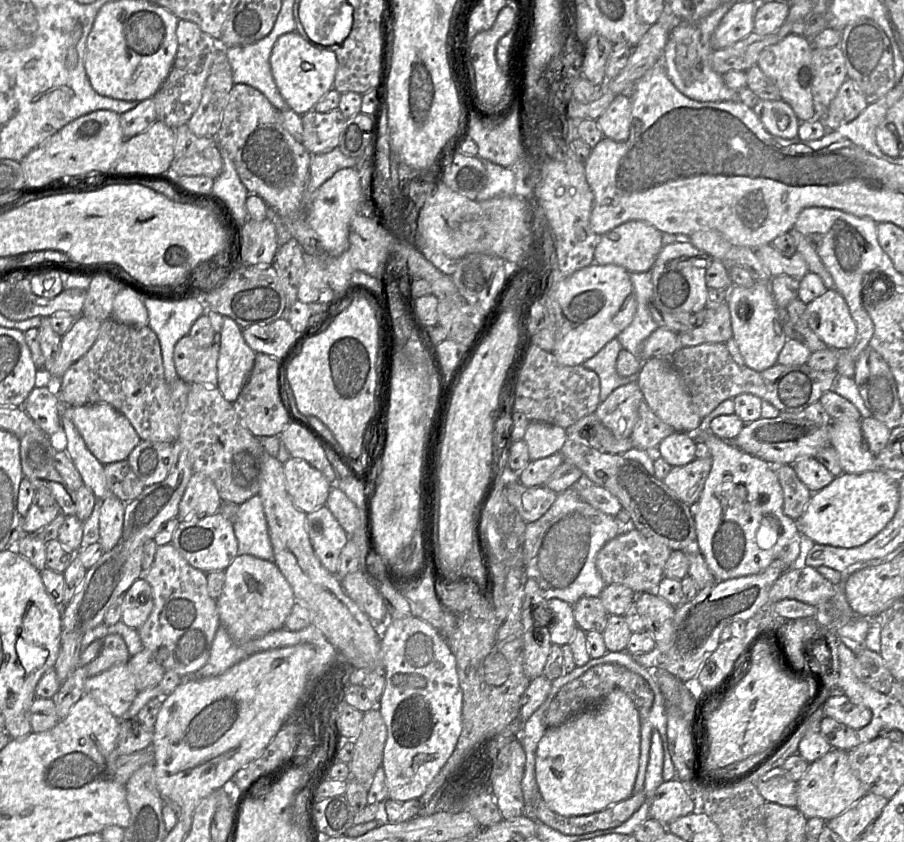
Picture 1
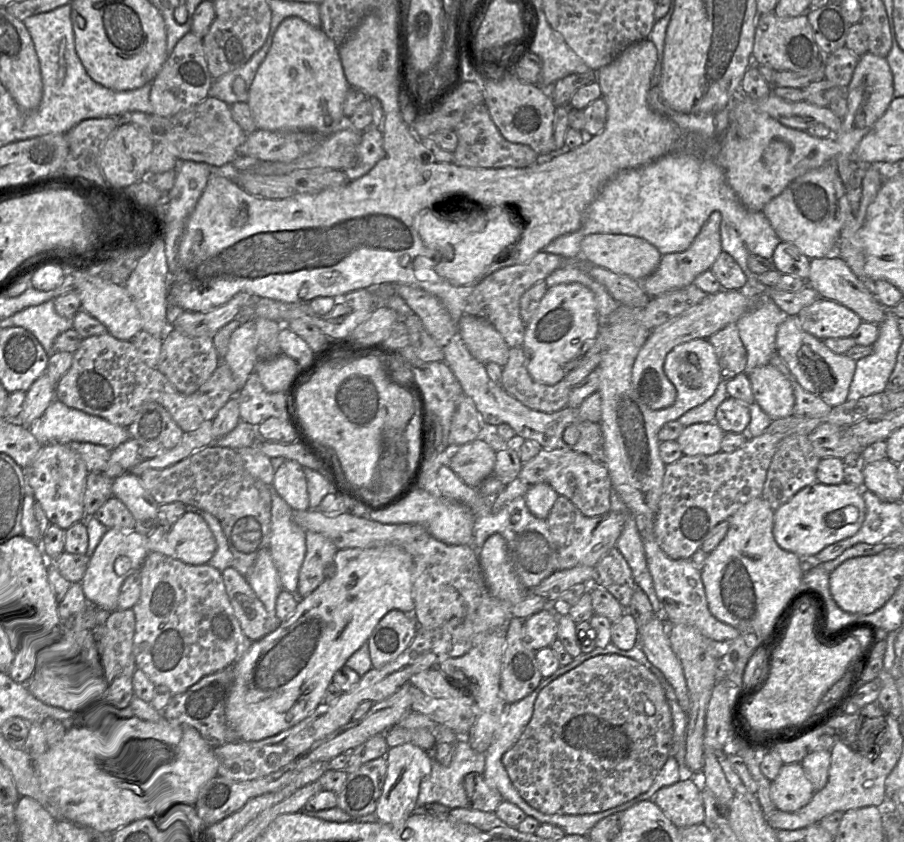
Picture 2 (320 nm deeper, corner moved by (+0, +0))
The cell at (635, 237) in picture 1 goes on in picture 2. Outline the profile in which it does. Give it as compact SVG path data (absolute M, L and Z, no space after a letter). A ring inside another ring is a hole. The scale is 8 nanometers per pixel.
M595 233L587 235L581 241L581 253L587 263L629 276L634 280L642 280L653 273L662 258L657 248L645 239L624 234Z

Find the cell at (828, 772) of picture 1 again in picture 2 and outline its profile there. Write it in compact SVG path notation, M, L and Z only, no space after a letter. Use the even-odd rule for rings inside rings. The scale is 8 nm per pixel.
M801 763L783 764L770 784L771 800L776 809L784 812L795 812L806 806L815 792Z

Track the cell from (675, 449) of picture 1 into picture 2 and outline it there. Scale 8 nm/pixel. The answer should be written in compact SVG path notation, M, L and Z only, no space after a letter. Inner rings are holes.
M716 422L695 423L686 426L676 441L683 455L712 455L721 451L724 435Z

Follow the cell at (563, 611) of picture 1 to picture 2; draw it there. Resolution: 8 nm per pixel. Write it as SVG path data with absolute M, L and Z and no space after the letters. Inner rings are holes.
M549 606L524 621L524 642L535 652L550 647L557 639L557 629L558 615Z

